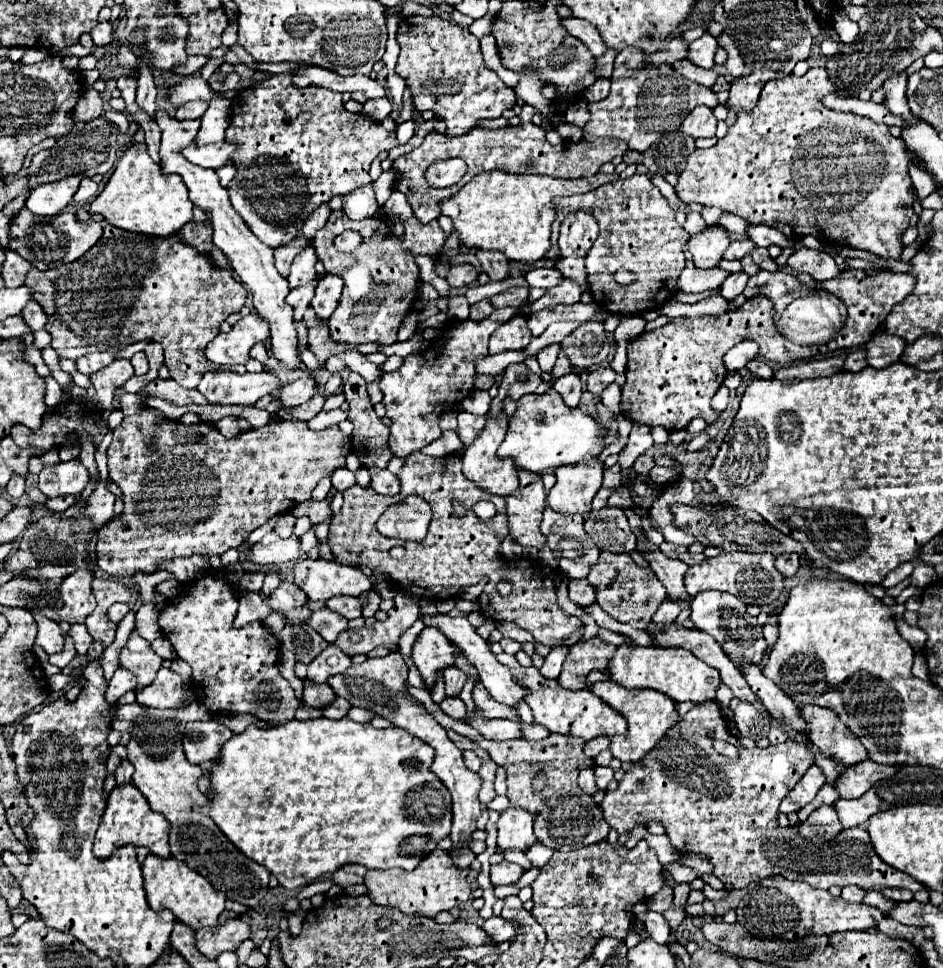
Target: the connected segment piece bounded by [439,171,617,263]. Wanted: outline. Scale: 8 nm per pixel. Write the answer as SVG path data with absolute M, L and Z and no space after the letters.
M487 171L475 175L455 195L443 199L439 207L441 215L451 217L453 229L459 231L459 241L467 249L493 249L503 253L507 259L533 263L535 259L543 259L551 247L549 235L551 223L555 219L551 203L553 197L587 193L615 179L615 173L597 173L585 179L553 179L541 175L511 175L505 171Z

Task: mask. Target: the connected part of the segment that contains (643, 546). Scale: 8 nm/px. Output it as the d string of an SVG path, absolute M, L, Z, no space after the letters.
M641 527L641 535L643 535L643 539L637 541L637 551L645 557L649 567L657 573L657 579L665 585L667 599L685 601L689 605L689 595L685 593L685 585L683 585L683 575L687 571L687 565L679 559L663 557L661 549L649 541L643 527Z

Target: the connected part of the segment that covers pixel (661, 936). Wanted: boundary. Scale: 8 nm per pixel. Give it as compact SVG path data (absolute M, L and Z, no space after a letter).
M647 911L647 915L645 915L645 925L647 925L647 931L651 933L651 939L653 939L653 941L657 941L659 945L665 945L665 943L667 943L669 923L667 923L667 919L665 919L661 913Z

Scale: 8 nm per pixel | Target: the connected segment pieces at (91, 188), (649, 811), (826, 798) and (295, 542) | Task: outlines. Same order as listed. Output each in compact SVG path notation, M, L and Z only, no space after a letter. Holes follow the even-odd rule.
M83 177L79 185L79 191L75 193L73 201L75 201L75 203L79 203L79 205L83 205L83 203L91 201L91 199L97 195L97 189L99 189L99 185L97 185L93 179L89 179L89 177Z
M697 705L689 713L685 713L675 727L667 731L667 735L641 759L633 763L633 767L625 773L623 781L615 791L605 791L605 799L601 801L601 811L611 829L619 835L631 833L635 825L647 827L651 821L659 821L667 829L667 837L671 845L679 853L699 853L707 857L713 865L713 875L733 885L735 889L743 889L749 883L759 883L765 877L783 875L789 881L805 881L817 889L829 889L833 885L857 885L865 891L883 891L887 887L901 887L909 891L921 891L923 885L913 881L913 877L885 865L871 841L865 827L843 829L837 837L827 843L813 845L805 837L785 837L783 829L777 825L777 813L781 799L797 785L803 773L813 765L813 753L805 743L785 741L781 745L771 745L767 749L745 749L737 737L733 737L727 729L725 719L719 709L711 709L717 705ZM715 739L725 739L739 749L739 759L729 759L719 755L713 749Z
M825 785L825 787L817 793L817 797L815 797L807 807L803 807L803 809L797 813L797 815L799 815L799 821L803 823L817 807L821 807L821 805L833 805L837 799L839 799L837 791L835 791L831 785Z
M275 531L267 533L259 543L255 543L249 555L249 559L259 565L289 563L289 561L295 561L297 557L299 557L299 539L295 537L281 539L277 537Z

